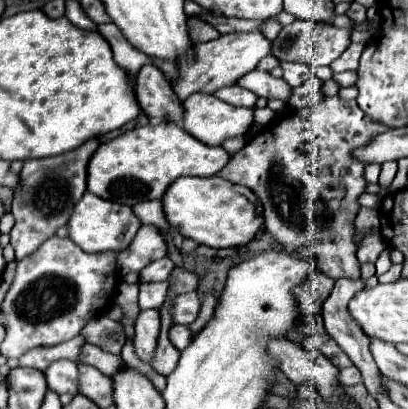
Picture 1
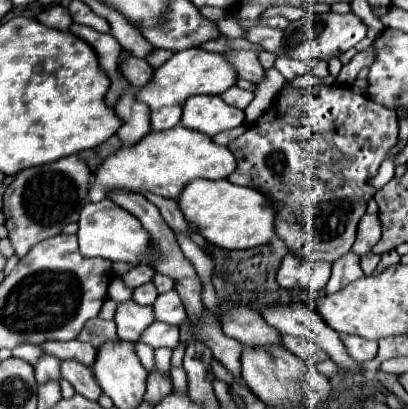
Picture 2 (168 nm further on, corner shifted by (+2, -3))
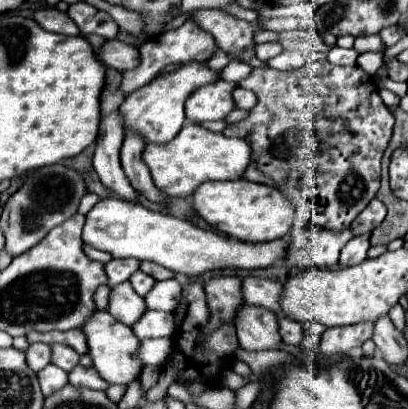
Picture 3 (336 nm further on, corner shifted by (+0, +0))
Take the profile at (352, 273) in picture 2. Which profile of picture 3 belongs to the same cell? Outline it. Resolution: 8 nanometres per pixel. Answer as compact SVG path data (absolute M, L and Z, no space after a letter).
M370 234L368 236L356 236L352 238L340 254L340 264L342 266L356 266L366 260L366 252L370 248Z

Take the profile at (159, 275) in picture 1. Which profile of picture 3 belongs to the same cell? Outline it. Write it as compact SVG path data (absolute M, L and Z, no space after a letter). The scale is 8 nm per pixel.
M112 258L108 264L104 264L106 276L108 276L108 286L112 288L120 282L126 282L138 270L138 266L140 266L140 262L134 258L124 258L124 260Z

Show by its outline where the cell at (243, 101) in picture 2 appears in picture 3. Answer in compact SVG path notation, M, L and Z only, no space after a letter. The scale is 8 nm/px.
M236 88L232 96L234 96L236 108L240 108L240 110L252 110L256 106L256 94L246 88Z

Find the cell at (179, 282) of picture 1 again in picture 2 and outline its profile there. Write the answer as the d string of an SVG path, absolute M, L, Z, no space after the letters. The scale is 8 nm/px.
M156 273L156 275L154 275L152 283L156 285L158 293L168 293L168 291L172 291L172 289L174 289L172 279L170 279L170 277L166 277L166 275L160 275L160 273Z

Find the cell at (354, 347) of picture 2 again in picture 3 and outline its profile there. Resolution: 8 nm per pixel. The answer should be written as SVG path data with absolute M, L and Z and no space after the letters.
M352 324L350 328L326 328L322 334L320 354L336 356L346 354L352 348L360 348L362 342L372 338L372 324Z

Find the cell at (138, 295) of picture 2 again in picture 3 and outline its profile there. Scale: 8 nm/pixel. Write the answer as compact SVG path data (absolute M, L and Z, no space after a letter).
M140 270L140 272L134 272L134 276L130 276L130 284L134 286L134 290L136 290L140 296L146 296L146 292L156 284L156 280Z

